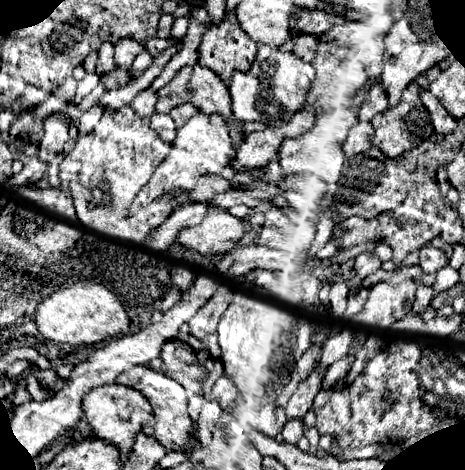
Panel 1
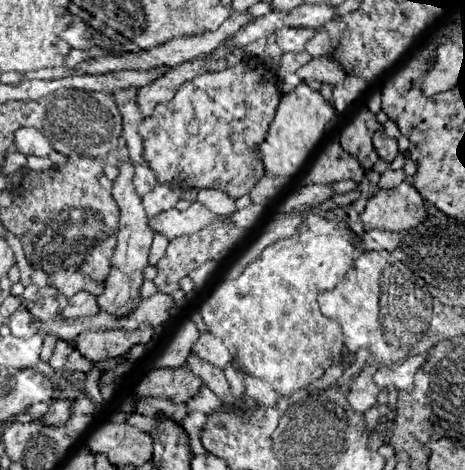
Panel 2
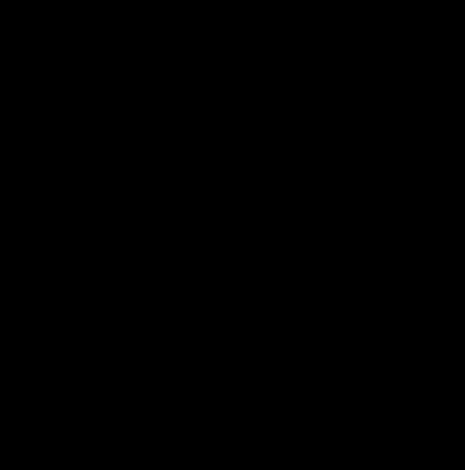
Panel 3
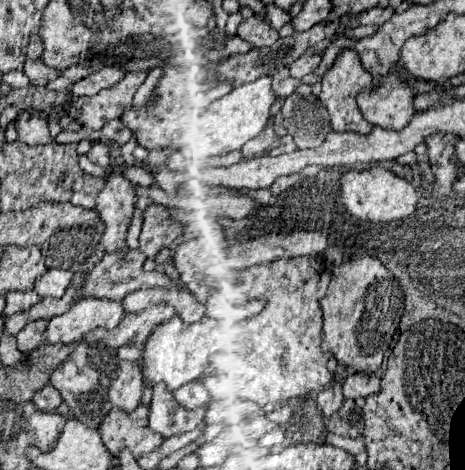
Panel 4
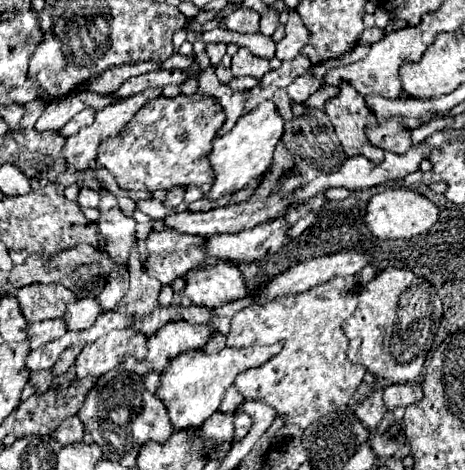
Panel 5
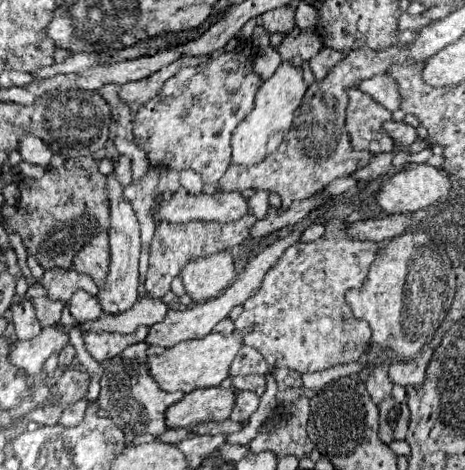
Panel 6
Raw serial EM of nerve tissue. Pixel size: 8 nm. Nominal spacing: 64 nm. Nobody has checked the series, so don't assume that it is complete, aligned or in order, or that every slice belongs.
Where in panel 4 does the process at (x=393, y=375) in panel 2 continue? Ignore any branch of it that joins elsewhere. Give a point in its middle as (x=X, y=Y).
(x=356, y=387)

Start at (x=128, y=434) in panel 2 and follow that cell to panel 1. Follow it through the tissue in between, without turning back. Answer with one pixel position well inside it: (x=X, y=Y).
(x=265, y=13)

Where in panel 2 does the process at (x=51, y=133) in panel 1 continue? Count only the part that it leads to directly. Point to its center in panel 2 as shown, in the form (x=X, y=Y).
(x=363, y=394)

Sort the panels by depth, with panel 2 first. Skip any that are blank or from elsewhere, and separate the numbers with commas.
2, 6, 5, 4, 1

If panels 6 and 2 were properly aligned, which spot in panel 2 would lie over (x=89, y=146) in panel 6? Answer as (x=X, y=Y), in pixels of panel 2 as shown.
(x=100, y=148)

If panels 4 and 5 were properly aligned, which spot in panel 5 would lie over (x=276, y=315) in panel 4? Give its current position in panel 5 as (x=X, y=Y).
(x=304, y=344)

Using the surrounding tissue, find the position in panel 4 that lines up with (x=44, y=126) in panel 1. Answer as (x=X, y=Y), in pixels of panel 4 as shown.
(x=326, y=421)

